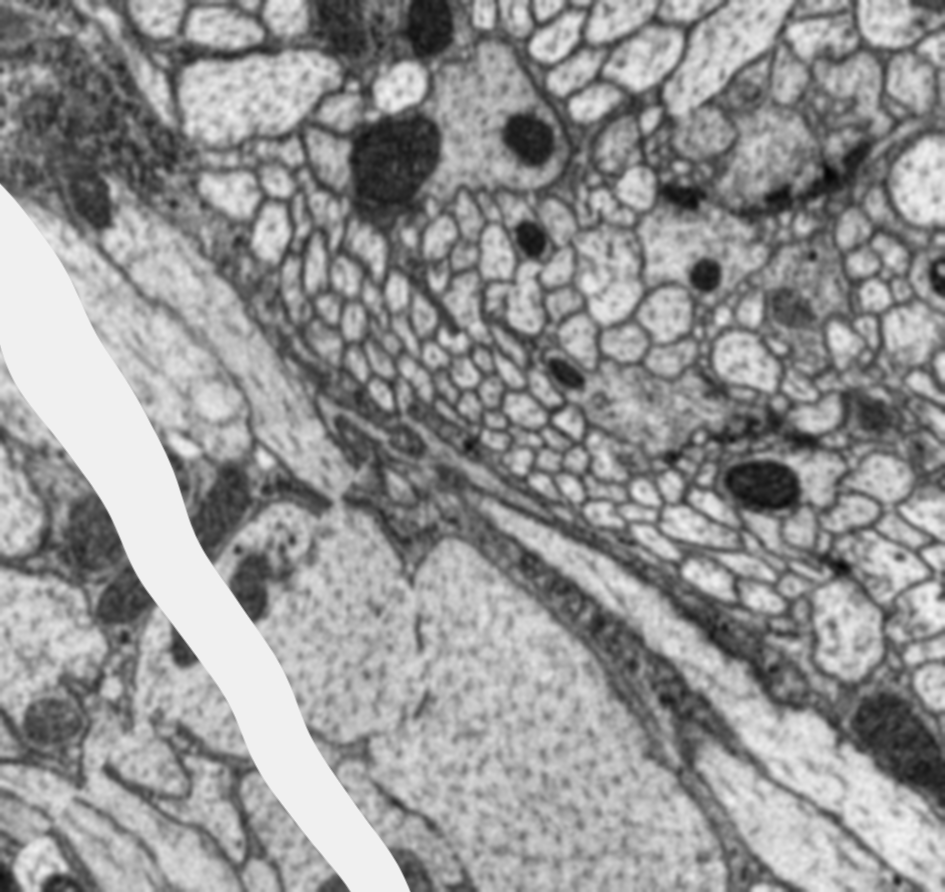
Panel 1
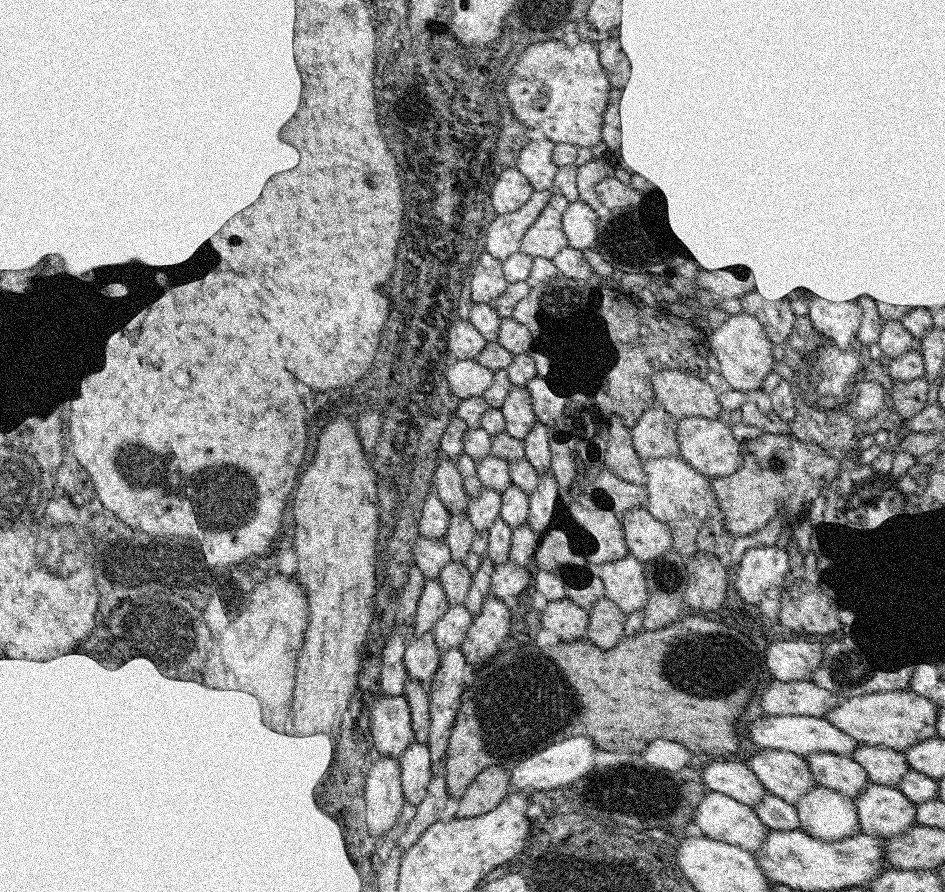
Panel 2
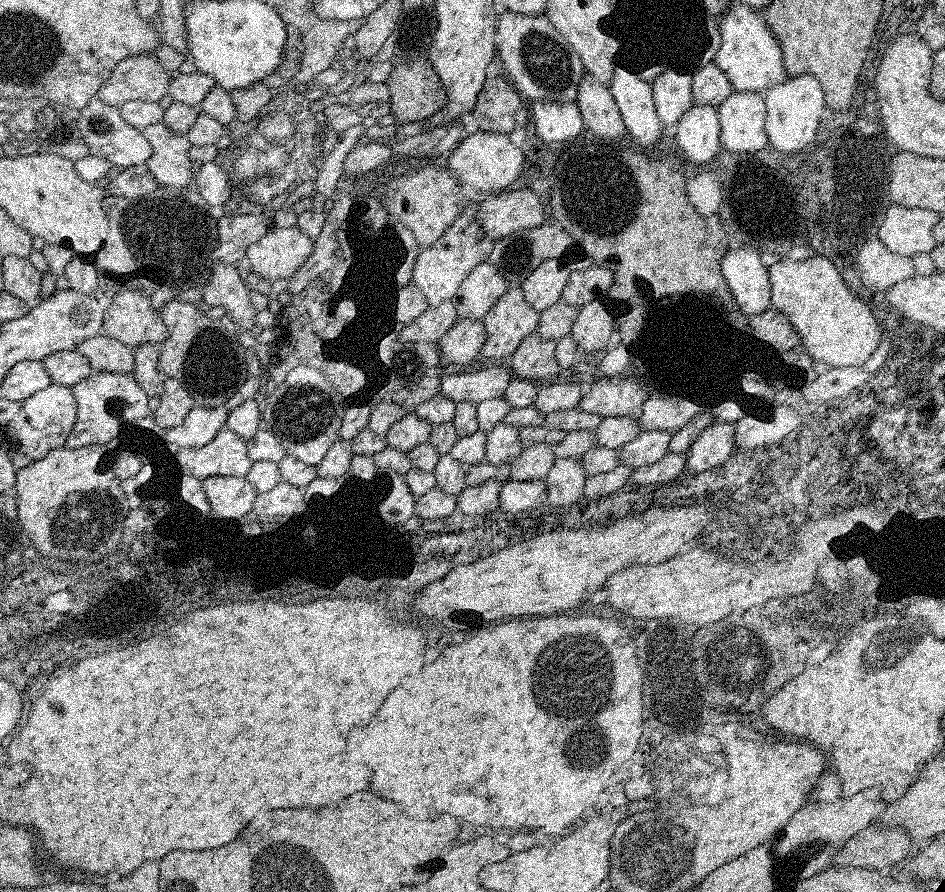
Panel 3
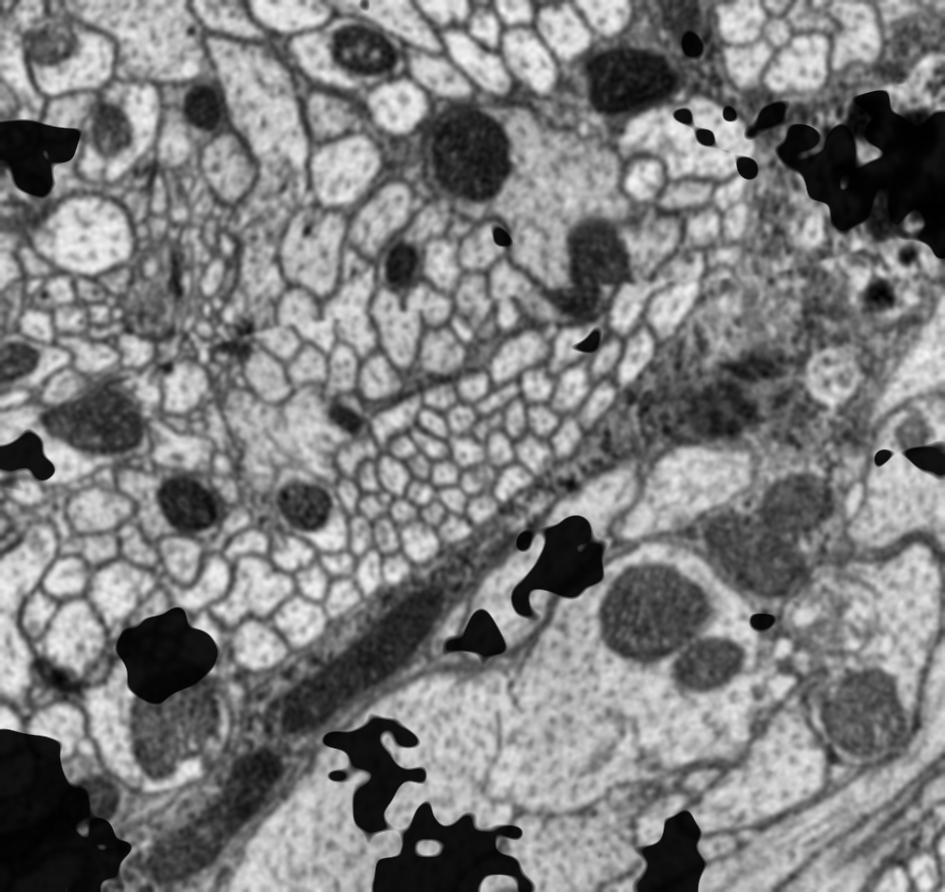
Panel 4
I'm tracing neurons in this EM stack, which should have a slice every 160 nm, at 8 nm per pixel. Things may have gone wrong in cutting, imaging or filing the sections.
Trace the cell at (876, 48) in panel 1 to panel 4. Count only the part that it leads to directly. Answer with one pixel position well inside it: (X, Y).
(88, 67)

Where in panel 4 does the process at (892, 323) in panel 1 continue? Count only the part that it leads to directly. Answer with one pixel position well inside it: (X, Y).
(90, 357)

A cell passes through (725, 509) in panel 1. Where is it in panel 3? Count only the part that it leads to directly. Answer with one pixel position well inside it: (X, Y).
(200, 426)

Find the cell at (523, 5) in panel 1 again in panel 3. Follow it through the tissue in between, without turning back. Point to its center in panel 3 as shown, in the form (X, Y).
(671, 91)

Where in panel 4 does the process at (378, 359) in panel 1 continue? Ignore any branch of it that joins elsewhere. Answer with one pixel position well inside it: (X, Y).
(499, 450)

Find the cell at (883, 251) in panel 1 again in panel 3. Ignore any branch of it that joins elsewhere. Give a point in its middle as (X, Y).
(189, 90)

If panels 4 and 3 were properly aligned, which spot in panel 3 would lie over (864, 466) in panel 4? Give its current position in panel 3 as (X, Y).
(804, 664)

